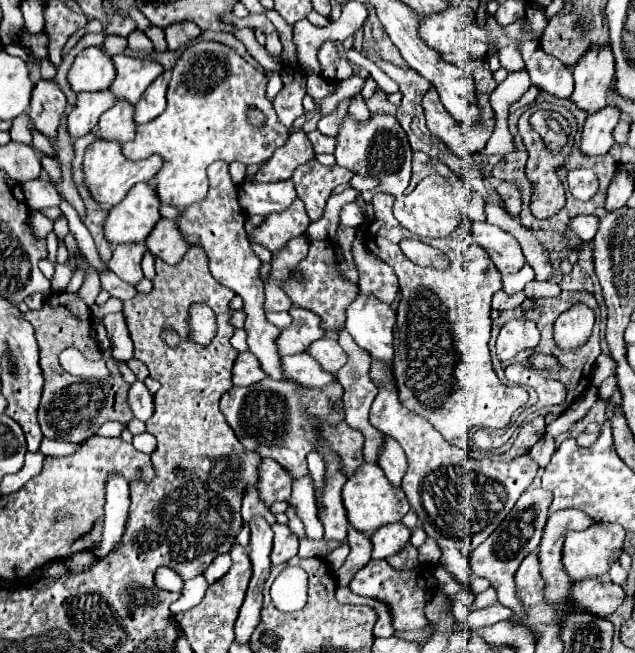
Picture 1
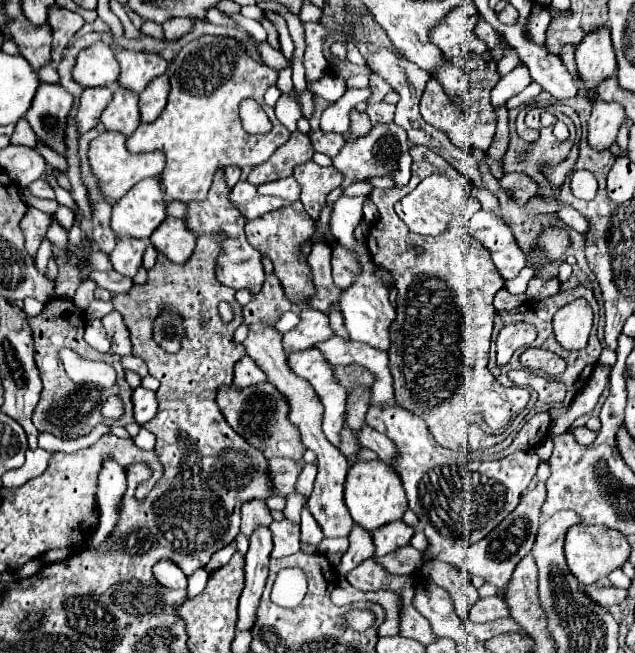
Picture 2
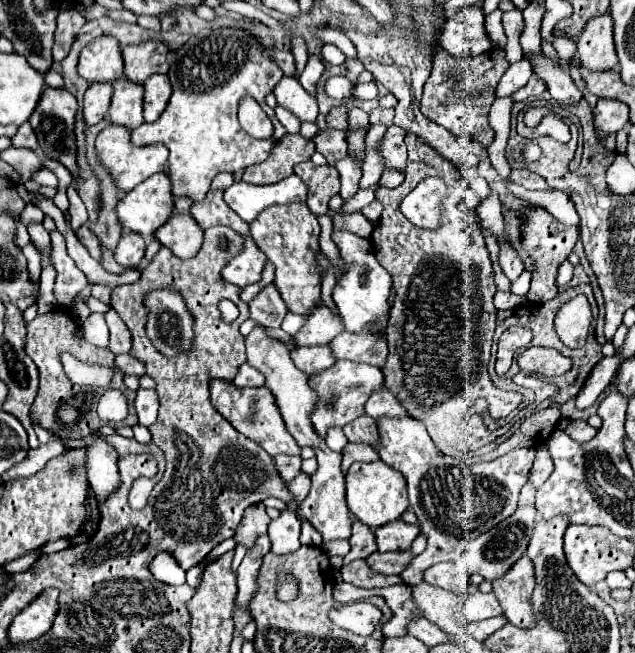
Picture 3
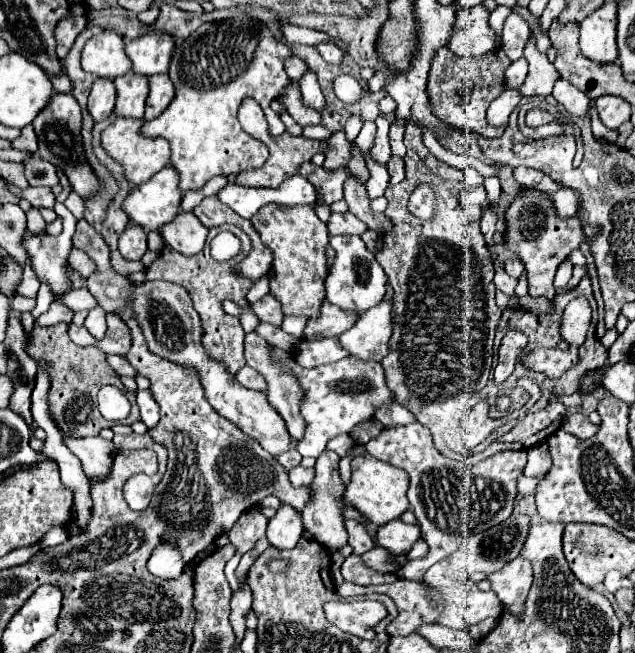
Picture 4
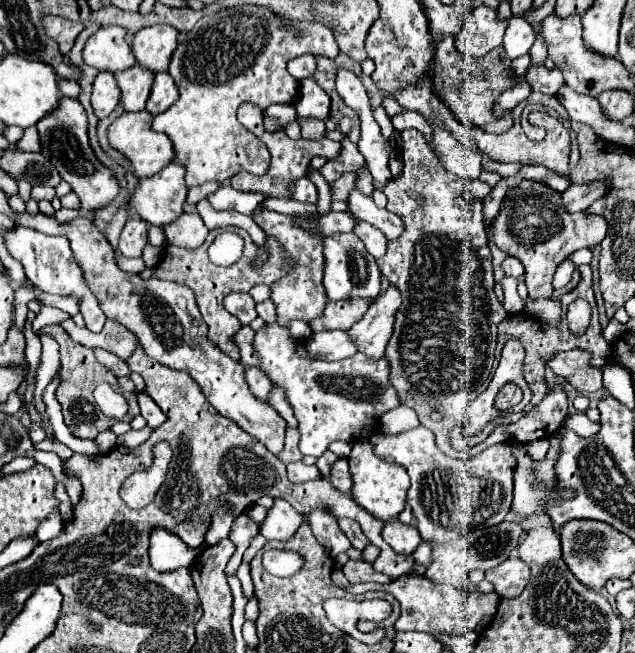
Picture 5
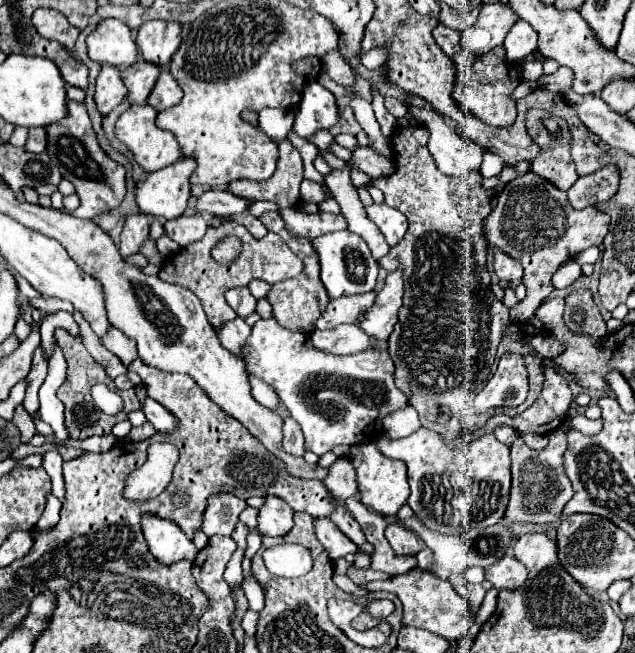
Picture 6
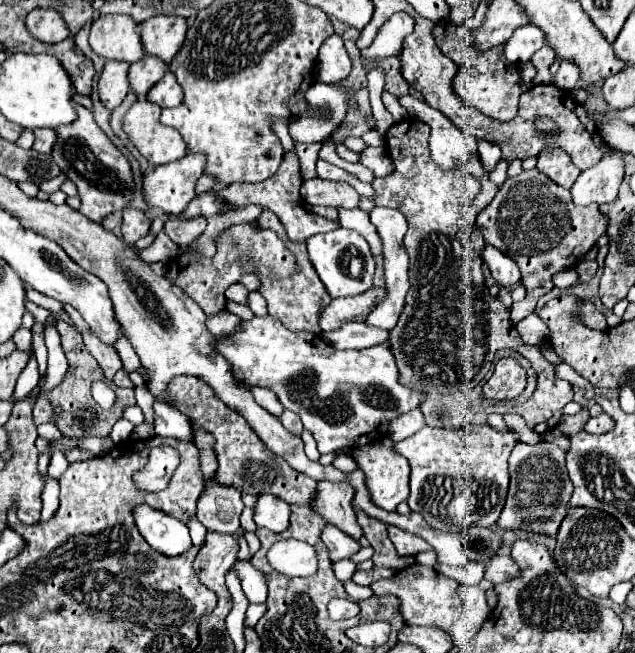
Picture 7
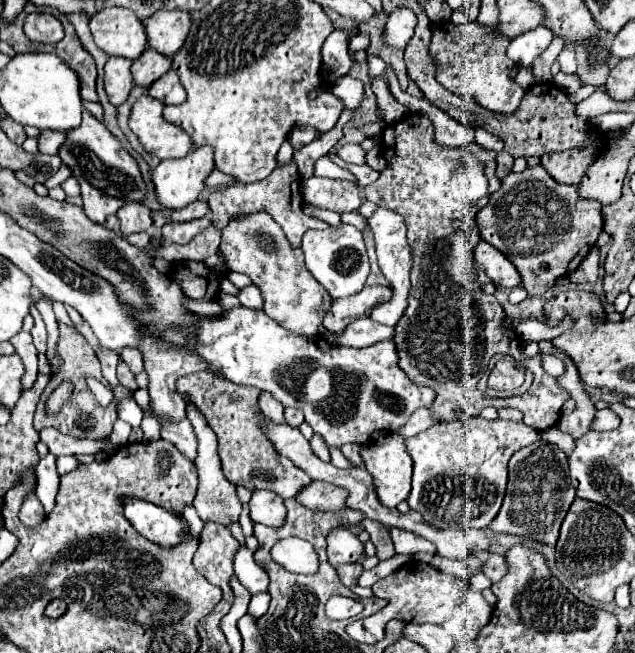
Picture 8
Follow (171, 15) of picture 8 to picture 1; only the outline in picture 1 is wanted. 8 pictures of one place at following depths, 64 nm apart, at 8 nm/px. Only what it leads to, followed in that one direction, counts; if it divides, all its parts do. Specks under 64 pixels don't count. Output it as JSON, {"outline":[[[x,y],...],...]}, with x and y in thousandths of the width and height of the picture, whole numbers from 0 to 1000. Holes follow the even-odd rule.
{"outline":[[[180,86],[176,89],[183,104],[183,119],[173,132],[173,141],[183,150],[202,153],[205,159],[214,159],[227,138],[258,110],[258,104],[236,92],[205,89],[205,86]]]}

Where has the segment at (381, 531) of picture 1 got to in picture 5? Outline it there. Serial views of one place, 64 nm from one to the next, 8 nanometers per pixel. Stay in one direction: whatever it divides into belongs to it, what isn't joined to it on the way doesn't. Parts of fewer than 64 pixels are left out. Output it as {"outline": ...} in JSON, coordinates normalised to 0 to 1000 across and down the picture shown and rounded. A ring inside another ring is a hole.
{"outline":[[[614,796],[602,809],[602,824],[627,848],[649,848],[655,842],[655,836],[665,830],[655,806],[652,802],[633,802],[630,796]]]}

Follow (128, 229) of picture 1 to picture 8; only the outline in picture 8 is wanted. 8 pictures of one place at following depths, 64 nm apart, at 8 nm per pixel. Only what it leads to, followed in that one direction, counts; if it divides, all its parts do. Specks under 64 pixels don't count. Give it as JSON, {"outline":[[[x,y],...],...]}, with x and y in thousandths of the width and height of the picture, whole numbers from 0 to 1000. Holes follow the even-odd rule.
{"outline":[[[318,224],[302,233],[296,233],[290,242],[280,245],[258,245],[239,260],[239,282],[243,282],[243,297],[252,315],[265,322],[283,322],[293,319],[299,309],[312,306],[318,291],[321,291],[321,276],[337,257],[337,242],[334,242],[334,227]]]}

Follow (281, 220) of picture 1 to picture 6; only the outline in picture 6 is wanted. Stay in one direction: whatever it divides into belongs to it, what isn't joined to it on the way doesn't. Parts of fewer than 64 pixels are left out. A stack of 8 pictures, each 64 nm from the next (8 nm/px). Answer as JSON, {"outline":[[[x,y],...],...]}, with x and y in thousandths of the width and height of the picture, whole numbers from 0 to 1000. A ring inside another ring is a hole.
{"outline":[[[419,325],[409,331],[409,340],[425,352],[425,355],[435,355],[441,358],[441,364],[454,374],[454,380],[479,401],[479,413],[472,417],[472,423],[463,423],[463,426],[454,426],[454,429],[444,429],[444,432],[435,432],[422,450],[422,462],[428,466],[431,472],[431,487],[441,499],[447,502],[457,502],[457,505],[469,505],[469,502],[479,502],[479,505],[494,505],[494,493],[501,490],[501,484],[510,478],[513,466],[520,462],[517,450],[513,450],[513,441],[504,429],[504,401],[501,401],[501,392],[498,392],[498,383],[491,380],[491,371],[485,364],[476,364],[476,361],[460,361],[454,352],[450,352],[450,343],[444,337],[444,331],[438,325]]]}

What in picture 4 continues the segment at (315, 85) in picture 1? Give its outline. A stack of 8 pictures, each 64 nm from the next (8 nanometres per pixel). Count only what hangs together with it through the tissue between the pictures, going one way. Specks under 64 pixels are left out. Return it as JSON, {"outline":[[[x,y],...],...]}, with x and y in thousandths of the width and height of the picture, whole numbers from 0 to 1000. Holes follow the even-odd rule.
{"outline":[[[535,113],[526,119],[523,141],[539,153],[539,156],[561,156],[570,150],[570,132],[551,116],[551,113]]]}

